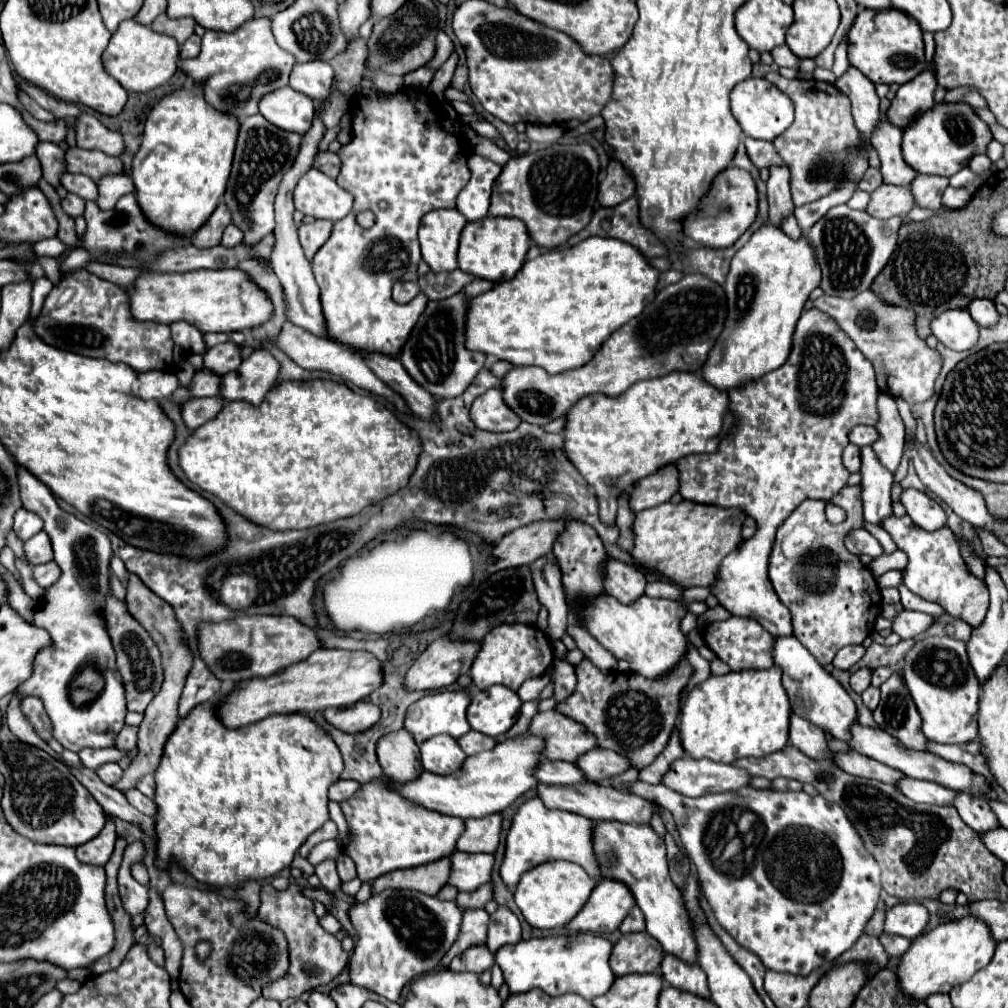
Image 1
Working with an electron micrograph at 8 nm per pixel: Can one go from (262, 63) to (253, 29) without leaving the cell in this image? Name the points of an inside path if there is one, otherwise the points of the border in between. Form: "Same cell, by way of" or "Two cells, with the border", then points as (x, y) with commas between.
Same cell, by way of (258, 46)

